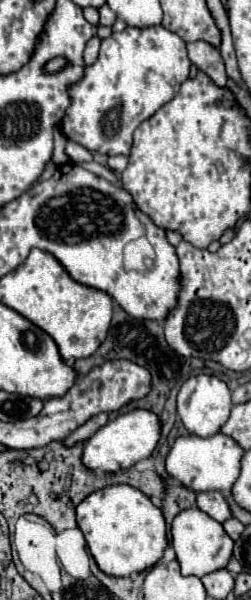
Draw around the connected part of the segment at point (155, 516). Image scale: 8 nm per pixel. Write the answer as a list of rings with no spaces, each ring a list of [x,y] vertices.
[[[117,484],[109,486],[103,490],[93,492],[87,496],[79,506],[77,506],[77,524],[81,532],[85,534],[87,546],[99,564],[99,568],[109,574],[109,576],[131,576],[133,572],[143,572],[147,568],[153,568],[161,558],[167,548],[167,526],[161,508],[157,508],[149,496],[145,496],[141,490],[127,486],[127,484]]]

